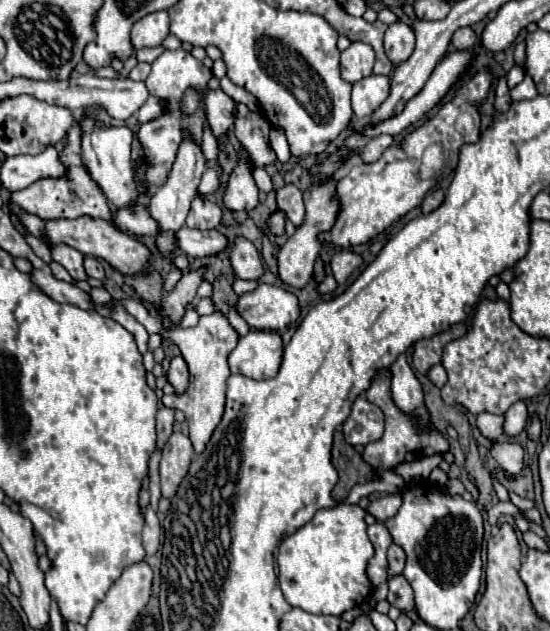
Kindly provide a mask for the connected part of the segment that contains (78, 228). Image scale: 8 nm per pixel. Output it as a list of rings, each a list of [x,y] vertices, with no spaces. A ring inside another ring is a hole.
[[[76,218],[76,220],[44,220],[44,236],[50,246],[56,244],[68,244],[76,248],[82,254],[92,254],[96,258],[102,258],[110,262],[112,268],[120,270],[122,274],[140,274],[144,266],[148,264],[148,248],[134,240],[132,236],[120,232],[110,222],[94,220],[94,218]]]

